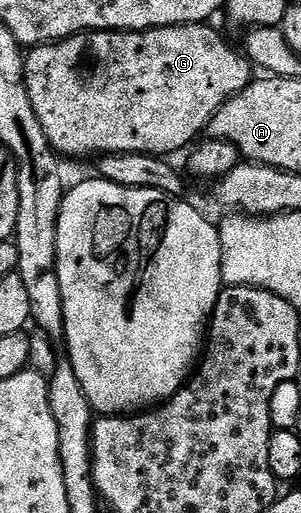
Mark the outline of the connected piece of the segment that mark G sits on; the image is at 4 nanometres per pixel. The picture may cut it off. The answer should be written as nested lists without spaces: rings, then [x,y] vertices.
[[[180,24],[178,28],[149,28],[146,32],[81,32],[65,40],[55,40],[51,44],[38,44],[25,56],[25,85],[27,94],[31,98],[31,106],[35,106],[35,114],[47,134],[49,143],[62,157],[93,156],[92,158],[100,158],[118,156],[121,152],[144,152],[164,157],[169,154],[165,152],[177,152],[180,148],[185,147],[188,149],[198,139],[196,136],[208,129],[213,115],[232,96],[242,92],[255,76],[255,68],[249,63],[249,57],[238,49],[237,53],[215,29],[209,27],[213,26]]]

